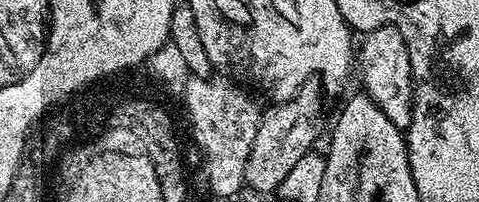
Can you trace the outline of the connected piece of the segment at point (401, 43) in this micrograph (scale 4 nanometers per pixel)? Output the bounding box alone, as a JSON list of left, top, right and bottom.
[359,24,415,129]

